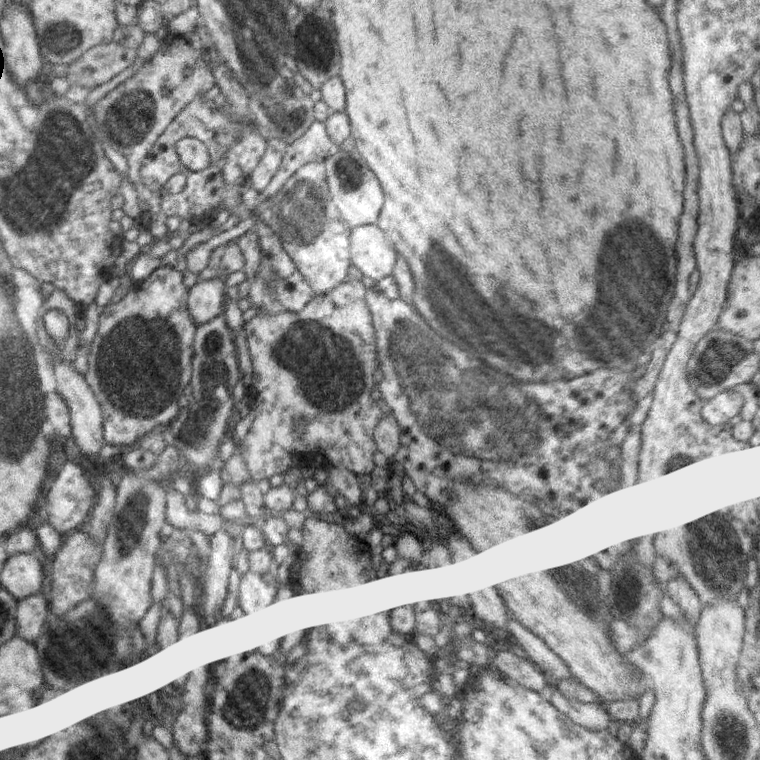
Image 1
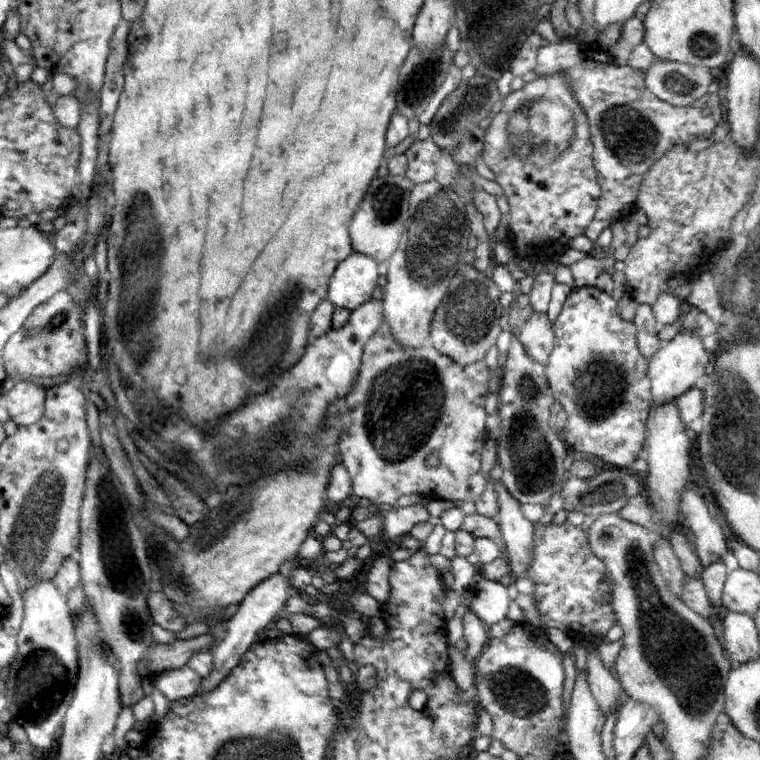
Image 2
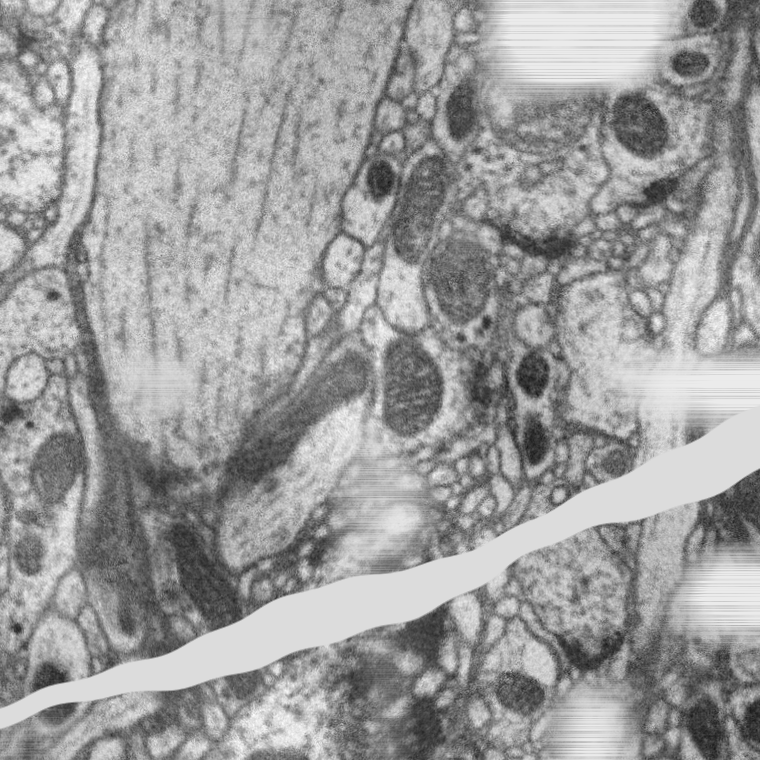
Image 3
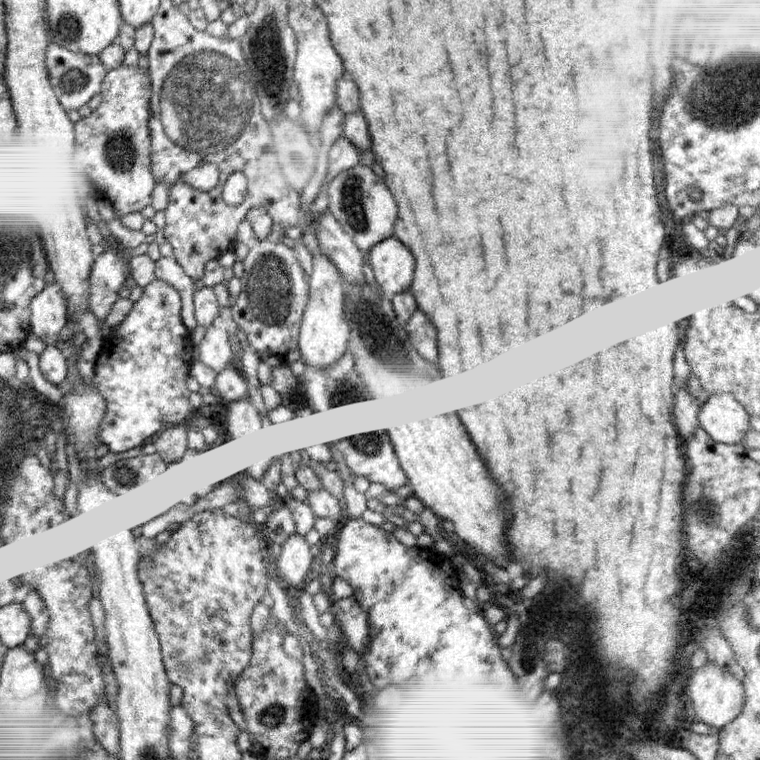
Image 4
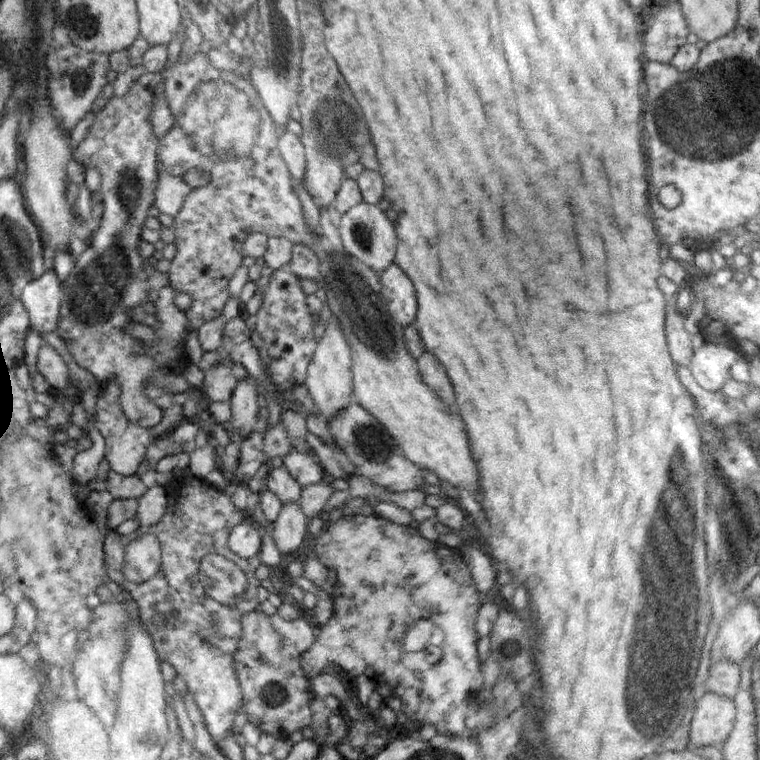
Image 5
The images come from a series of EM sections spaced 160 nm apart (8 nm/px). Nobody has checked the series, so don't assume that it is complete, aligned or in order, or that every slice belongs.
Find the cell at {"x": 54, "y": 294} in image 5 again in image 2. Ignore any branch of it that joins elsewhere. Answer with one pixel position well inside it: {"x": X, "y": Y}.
{"x": 675, "y": 366}

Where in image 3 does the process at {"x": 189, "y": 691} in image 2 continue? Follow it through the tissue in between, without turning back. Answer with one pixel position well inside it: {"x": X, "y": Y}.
{"x": 158, "y": 746}

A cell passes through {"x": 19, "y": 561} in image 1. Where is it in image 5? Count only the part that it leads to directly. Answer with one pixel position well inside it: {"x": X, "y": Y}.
{"x": 0, "y": 613}

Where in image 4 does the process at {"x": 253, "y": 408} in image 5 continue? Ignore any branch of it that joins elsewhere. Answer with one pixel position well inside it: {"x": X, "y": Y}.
{"x": 244, "y": 422}

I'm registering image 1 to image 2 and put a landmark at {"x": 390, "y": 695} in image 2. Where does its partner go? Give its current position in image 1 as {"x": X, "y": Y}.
{"x": 384, "y": 710}

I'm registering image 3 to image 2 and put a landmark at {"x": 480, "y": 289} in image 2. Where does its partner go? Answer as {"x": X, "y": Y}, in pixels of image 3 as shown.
{"x": 469, "y": 256}

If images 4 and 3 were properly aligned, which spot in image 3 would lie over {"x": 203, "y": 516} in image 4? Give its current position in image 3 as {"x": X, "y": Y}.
{"x": 561, "y": 482}

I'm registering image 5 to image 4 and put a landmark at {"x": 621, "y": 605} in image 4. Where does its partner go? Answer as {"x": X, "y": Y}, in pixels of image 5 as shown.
{"x": 621, "y": 589}

